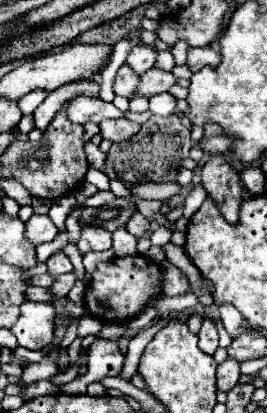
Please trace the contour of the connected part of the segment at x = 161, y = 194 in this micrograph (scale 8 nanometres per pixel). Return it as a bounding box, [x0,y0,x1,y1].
[131,182,181,202]

